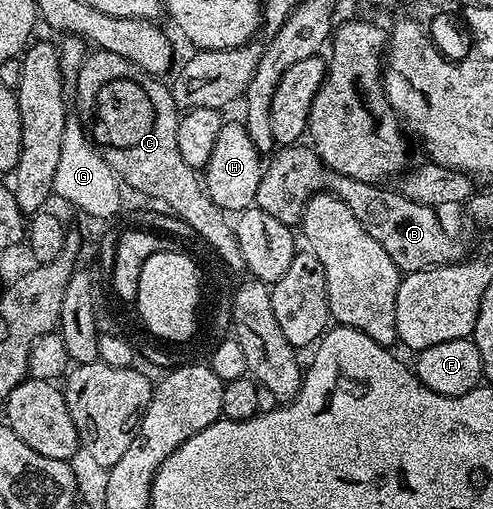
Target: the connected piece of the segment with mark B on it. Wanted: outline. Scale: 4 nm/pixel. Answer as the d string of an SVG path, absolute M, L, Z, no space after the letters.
M301 143L279 147L265 161L260 178L260 190L256 190L254 204L263 208L268 214L272 214L272 218L291 226L297 225L302 219L306 203L313 196L329 189L333 196L340 198L340 202L344 202L352 210L352 214L356 214L356 222L360 222L360 226L364 226L364 230L368 230L368 234L372 234L372 238L376 238L376 242L380 242L384 246L388 258L392 258L392 262L396 262L399 273L419 272L425 268L432 268L436 264L448 264L463 259L464 252L462 252L462 240L458 237L458 228L454 224L450 224L446 228L445 222L438 217L440 212L437 207L422 205L420 202L409 200L398 190L389 192L386 186L353 180L339 172L333 173L332 176L330 169L323 165L313 147L302 147Z

